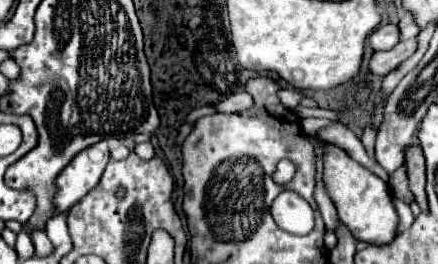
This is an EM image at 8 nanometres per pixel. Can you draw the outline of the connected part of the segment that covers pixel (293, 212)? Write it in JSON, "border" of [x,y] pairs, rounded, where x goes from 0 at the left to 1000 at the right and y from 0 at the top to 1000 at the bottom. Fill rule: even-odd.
{"border":[[[644,727],[623,765],[616,803],[635,856],[646,871],[699,890],[717,864],[717,799],[692,750],[674,727]]]}

